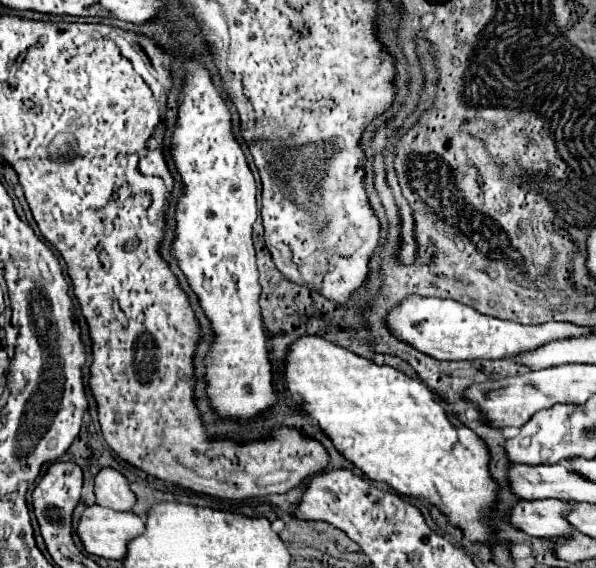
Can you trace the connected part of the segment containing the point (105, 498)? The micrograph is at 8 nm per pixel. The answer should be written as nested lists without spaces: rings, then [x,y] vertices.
[[[105,467],[95,477],[95,503],[115,511],[129,511],[135,505],[135,495],[119,471]]]

